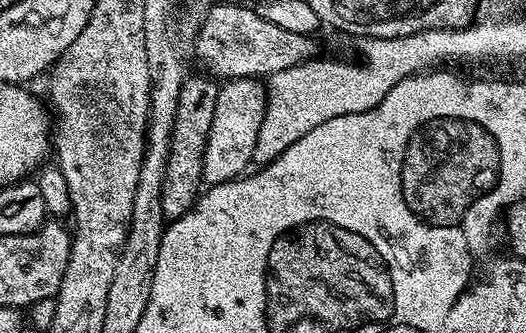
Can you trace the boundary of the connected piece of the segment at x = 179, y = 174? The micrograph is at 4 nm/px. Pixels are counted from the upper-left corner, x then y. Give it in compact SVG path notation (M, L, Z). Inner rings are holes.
M206 72L196 77L184 76L181 95L177 95L177 115L169 139L169 155L165 163L165 179L161 183L161 211L164 218L184 217L195 206L204 188L203 160L209 127L213 127L213 107L217 107L220 82Z

